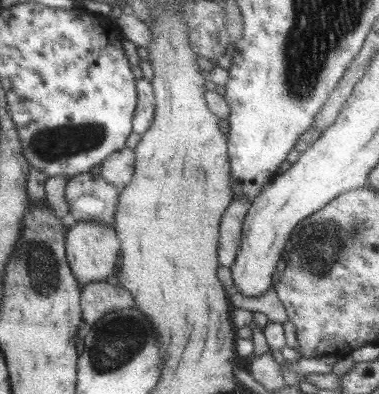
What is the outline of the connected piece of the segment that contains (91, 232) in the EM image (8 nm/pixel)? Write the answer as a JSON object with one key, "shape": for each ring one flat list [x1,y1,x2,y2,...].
{"shape":[[79,221,68,229,66,235,67,261,72,274,82,287,93,282,105,282,109,275,118,272,120,242,116,228,110,223]]}

